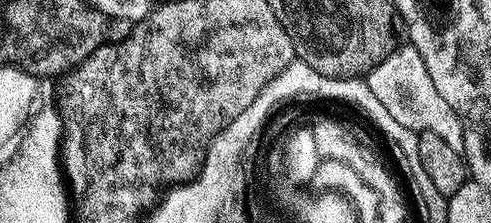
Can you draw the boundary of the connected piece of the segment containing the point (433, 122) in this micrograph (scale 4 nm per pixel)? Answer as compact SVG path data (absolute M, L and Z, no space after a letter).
M410 46L396 47L372 72L367 73L365 83L372 92L370 95L379 100L381 106L385 106L397 122L418 134L435 134L444 144L453 146L454 149L464 149L464 121L459 113L453 110L453 106L449 106L449 102L441 98L441 90L437 90L433 78L429 78L429 70L418 50Z

